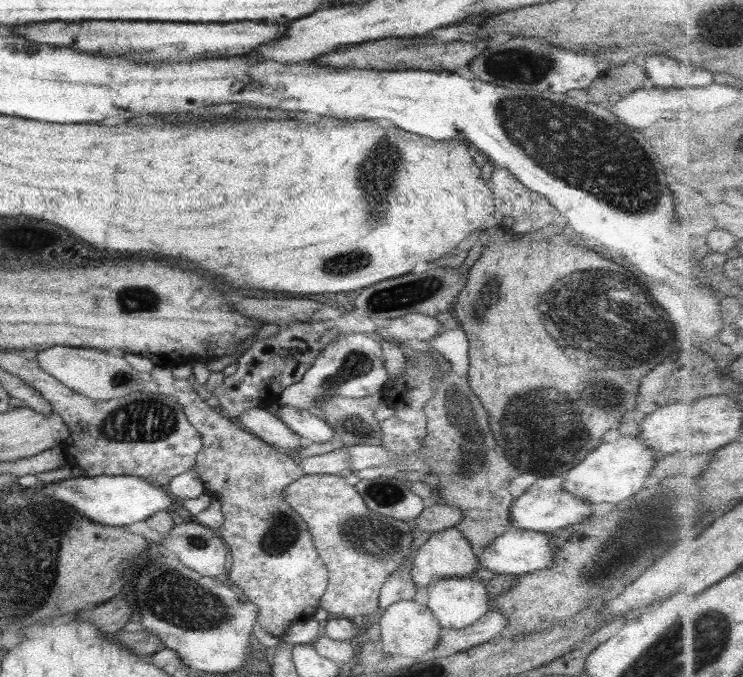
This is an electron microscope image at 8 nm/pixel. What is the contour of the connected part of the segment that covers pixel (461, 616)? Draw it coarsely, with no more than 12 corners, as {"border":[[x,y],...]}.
{"border":[[437,578],[426,604],[440,628],[461,630],[488,609],[483,584]]}

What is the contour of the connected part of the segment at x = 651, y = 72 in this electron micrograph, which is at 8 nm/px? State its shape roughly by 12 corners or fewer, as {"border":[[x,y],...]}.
{"border":[[665,55],[645,58],[653,86],[707,86],[713,74]]}

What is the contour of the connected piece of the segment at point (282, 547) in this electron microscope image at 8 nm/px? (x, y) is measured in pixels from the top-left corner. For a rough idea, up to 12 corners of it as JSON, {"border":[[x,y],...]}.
{"border":[[150,374],[201,435],[194,470],[220,502],[228,578],[281,637],[328,581],[281,495],[303,471]]}

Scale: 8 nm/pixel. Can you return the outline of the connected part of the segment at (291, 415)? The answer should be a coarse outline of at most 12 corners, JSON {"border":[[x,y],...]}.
{"border":[[279,406],[275,416],[313,443],[334,432],[314,412]]}

